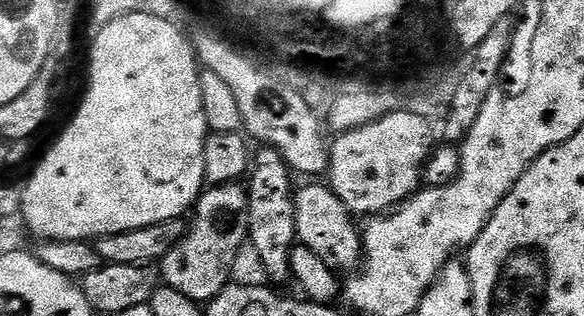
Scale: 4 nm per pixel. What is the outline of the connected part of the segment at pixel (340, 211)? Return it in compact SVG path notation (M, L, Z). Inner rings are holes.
M310 182L307 188L297 189L294 198L297 243L312 250L312 254L316 254L316 258L323 260L335 273L353 273L364 259L362 232L354 225L355 217L346 209L344 202L340 202L338 195L325 183L318 183L322 182Z

